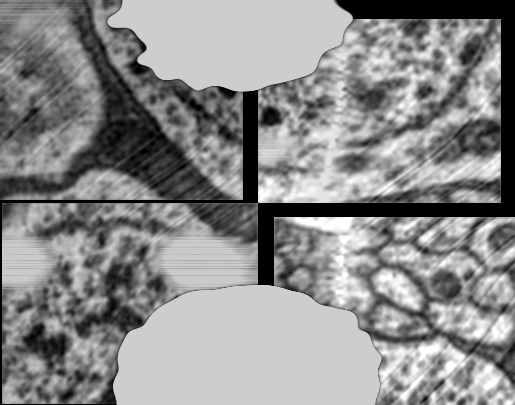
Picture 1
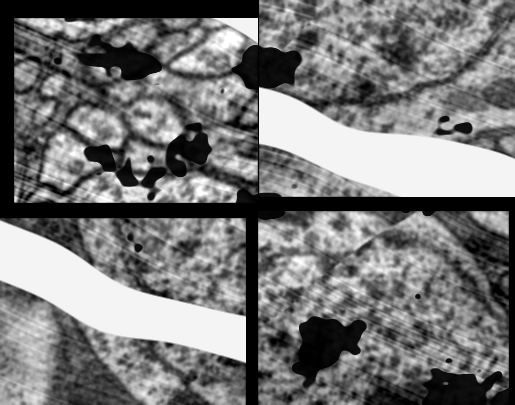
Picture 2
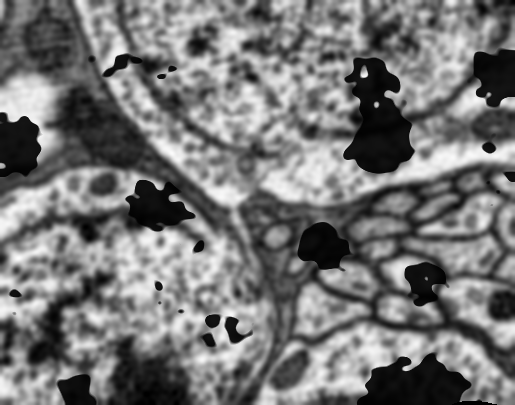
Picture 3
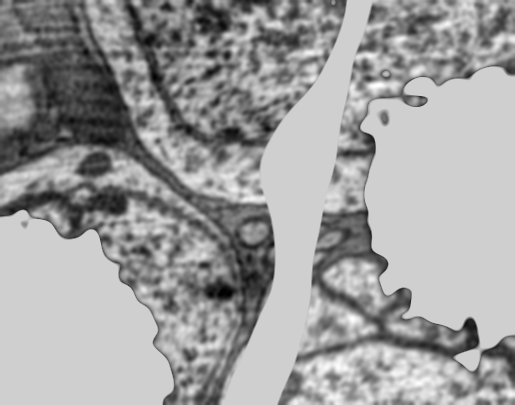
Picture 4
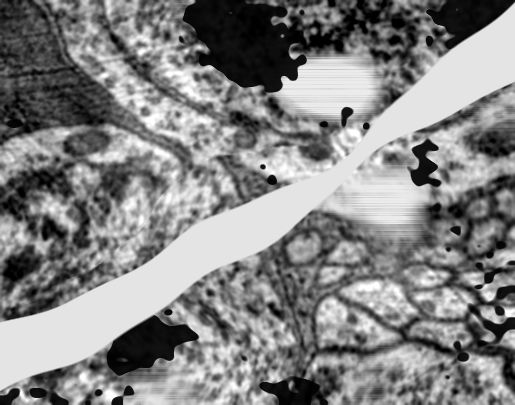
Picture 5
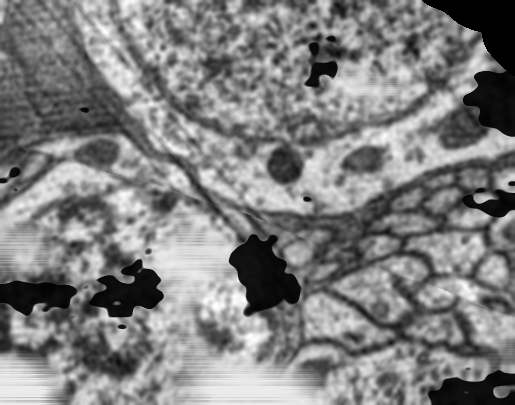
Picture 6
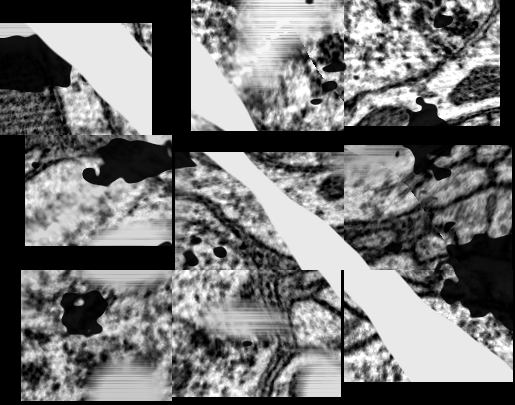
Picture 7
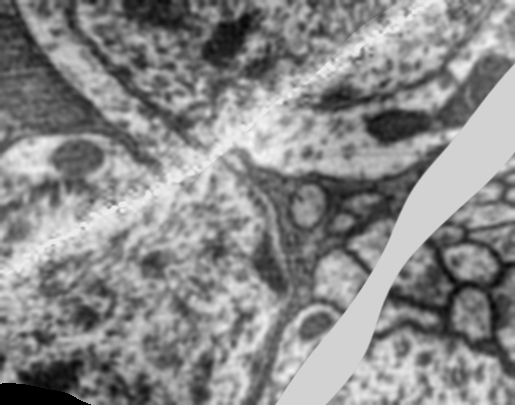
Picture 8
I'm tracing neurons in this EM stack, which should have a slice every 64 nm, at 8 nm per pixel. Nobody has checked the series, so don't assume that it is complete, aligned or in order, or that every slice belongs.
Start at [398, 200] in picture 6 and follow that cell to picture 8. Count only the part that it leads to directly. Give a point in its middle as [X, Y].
[490, 193]

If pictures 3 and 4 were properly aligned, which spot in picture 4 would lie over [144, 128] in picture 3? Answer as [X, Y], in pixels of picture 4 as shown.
[133, 110]

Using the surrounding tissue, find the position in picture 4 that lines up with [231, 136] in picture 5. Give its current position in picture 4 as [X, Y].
[209, 154]

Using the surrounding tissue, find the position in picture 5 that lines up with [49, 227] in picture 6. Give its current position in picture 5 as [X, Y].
[11, 202]

